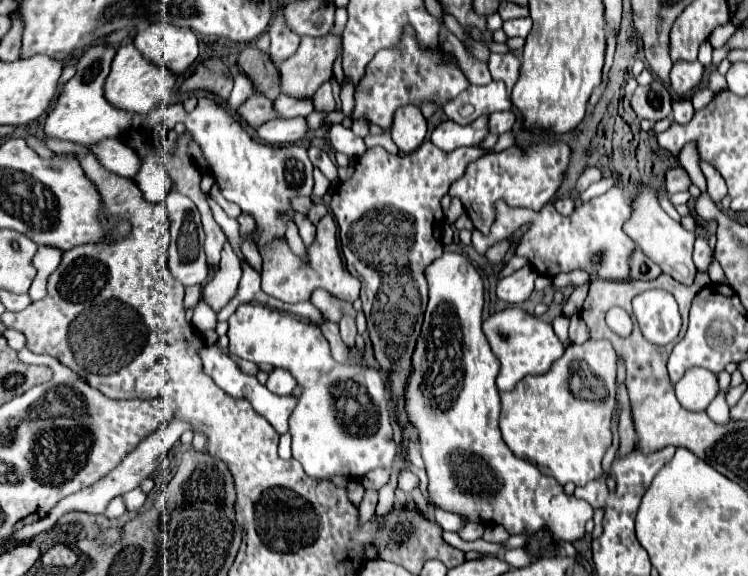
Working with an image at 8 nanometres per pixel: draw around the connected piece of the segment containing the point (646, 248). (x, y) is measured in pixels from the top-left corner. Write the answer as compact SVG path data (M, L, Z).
M640 187L634 199L634 211L632 219L624 225L624 231L638 243L638 247L654 261L660 265L664 273L668 273L672 279L692 285L696 267L692 263L692 247L694 247L694 233L686 231L680 223L676 223L672 217L666 215L666 211L660 207L656 193L648 187Z

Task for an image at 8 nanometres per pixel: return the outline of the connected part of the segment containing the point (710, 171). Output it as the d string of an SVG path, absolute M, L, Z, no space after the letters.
M700 159L700 169L702 169L702 173L706 177L706 183L708 183L706 193L710 195L710 199L714 203L720 203L722 197L726 195L726 183L724 183L724 179L718 175L718 171L710 163L704 163L702 159Z

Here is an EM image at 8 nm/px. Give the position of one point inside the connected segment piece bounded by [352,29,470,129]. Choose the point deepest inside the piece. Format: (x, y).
(405, 76)

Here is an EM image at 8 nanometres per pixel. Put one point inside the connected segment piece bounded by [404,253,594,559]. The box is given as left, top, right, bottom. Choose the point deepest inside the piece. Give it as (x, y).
(452, 401)

